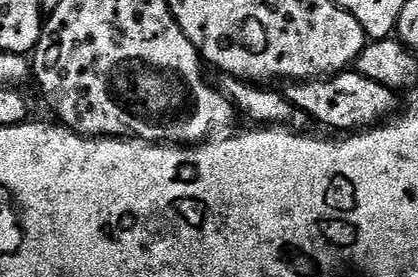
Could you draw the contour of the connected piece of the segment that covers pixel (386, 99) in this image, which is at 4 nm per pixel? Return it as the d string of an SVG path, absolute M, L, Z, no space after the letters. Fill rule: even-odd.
M357 69L339 71L324 79L290 81L281 88L281 92L284 98L292 101L292 105L296 105L296 109L303 111L315 124L323 123L331 127L334 133L357 133L377 127L399 110L399 96L395 92L384 85L376 85L376 81L368 81L368 77L364 77Z

